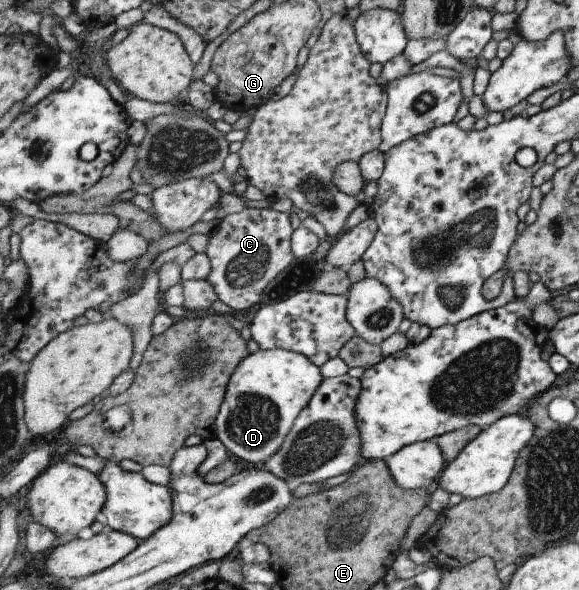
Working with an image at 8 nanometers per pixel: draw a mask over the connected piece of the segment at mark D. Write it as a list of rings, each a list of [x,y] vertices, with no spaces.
[[[257,350],[243,360],[230,379],[227,386],[226,398],[216,419],[217,438],[225,445],[229,454],[237,456],[243,461],[263,466],[266,461],[281,450],[286,435],[290,433],[298,415],[310,405],[311,398],[325,379],[321,376],[321,369],[312,359],[299,352],[289,350]]]

